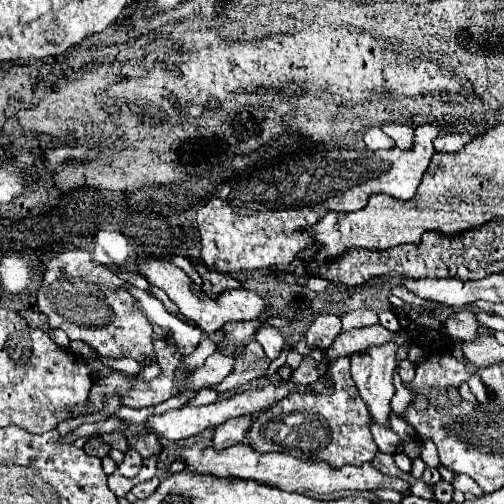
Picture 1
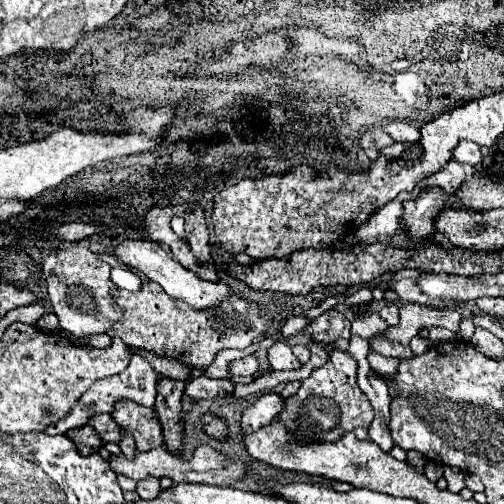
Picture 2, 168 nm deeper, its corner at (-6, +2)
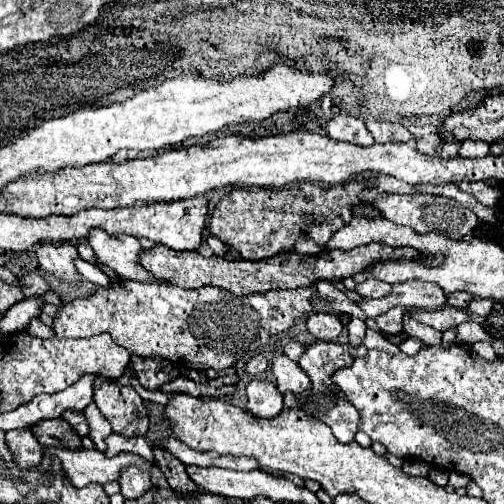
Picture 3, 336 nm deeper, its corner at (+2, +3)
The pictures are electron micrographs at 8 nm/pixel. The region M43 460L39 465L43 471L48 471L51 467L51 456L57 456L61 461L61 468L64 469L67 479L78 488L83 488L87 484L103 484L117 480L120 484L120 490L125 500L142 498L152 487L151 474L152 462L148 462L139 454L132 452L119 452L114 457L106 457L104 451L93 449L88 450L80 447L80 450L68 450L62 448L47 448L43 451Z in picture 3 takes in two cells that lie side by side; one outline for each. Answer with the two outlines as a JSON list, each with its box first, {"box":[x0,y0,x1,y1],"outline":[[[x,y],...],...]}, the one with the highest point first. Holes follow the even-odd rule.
[{"box":[39,447,152,488],"outline":[[[53,447],[45,449],[43,455],[39,465],[43,471],[50,469],[51,456],[57,456],[67,479],[78,488],[87,484],[104,485],[106,482],[115,481],[120,477],[121,471],[128,467],[139,468],[148,474],[152,472],[152,462],[132,452],[119,452],[114,457],[106,457],[104,451],[97,449],[80,447],[80,450],[70,451]]]},{"box":[117,467,152,500],"outline":[[[128,467],[121,471],[117,483],[125,500],[142,498],[152,487],[151,474],[139,468]]]}]

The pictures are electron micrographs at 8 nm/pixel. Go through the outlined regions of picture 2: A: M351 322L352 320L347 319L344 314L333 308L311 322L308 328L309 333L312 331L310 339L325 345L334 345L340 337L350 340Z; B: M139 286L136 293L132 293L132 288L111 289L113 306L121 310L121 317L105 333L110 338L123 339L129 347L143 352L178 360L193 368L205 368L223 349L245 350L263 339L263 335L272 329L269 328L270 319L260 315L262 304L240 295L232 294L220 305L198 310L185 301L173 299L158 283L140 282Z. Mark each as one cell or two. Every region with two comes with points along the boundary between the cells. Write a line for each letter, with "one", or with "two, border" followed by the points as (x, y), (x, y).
A: one
B: one

